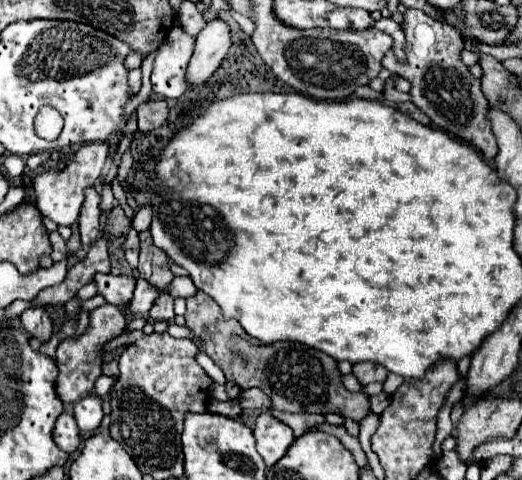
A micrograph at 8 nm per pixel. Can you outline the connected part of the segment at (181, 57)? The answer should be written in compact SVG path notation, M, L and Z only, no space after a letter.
M181 25L173 27L167 43L159 47L159 53L153 63L151 83L153 91L161 97L181 97L189 83L185 77L185 69L189 65L189 57L193 55L195 39L183 31Z

